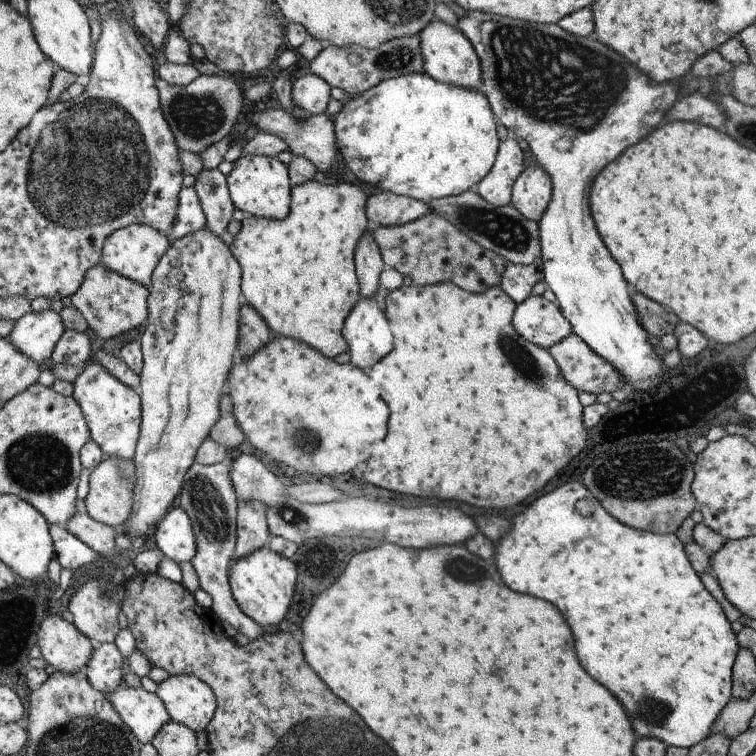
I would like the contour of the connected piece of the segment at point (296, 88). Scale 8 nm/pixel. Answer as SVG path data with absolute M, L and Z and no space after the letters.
M311 72L299 77L292 85L291 96L294 104L312 115L326 112L331 96L331 86Z

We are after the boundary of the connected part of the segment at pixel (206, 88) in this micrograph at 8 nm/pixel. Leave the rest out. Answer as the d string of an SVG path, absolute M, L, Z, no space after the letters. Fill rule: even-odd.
M230 74L200 75L187 85L172 85L162 79L155 82L159 89L163 114L171 125L181 150L202 153L209 146L230 135L246 97L240 84L241 82Z

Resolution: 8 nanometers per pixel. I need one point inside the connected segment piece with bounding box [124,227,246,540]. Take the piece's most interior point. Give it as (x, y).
(188, 343)

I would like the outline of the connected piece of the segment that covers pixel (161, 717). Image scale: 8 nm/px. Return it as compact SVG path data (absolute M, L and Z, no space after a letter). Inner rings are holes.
M121 684L106 694L106 698L143 744L150 743L171 717L163 699L142 687Z

